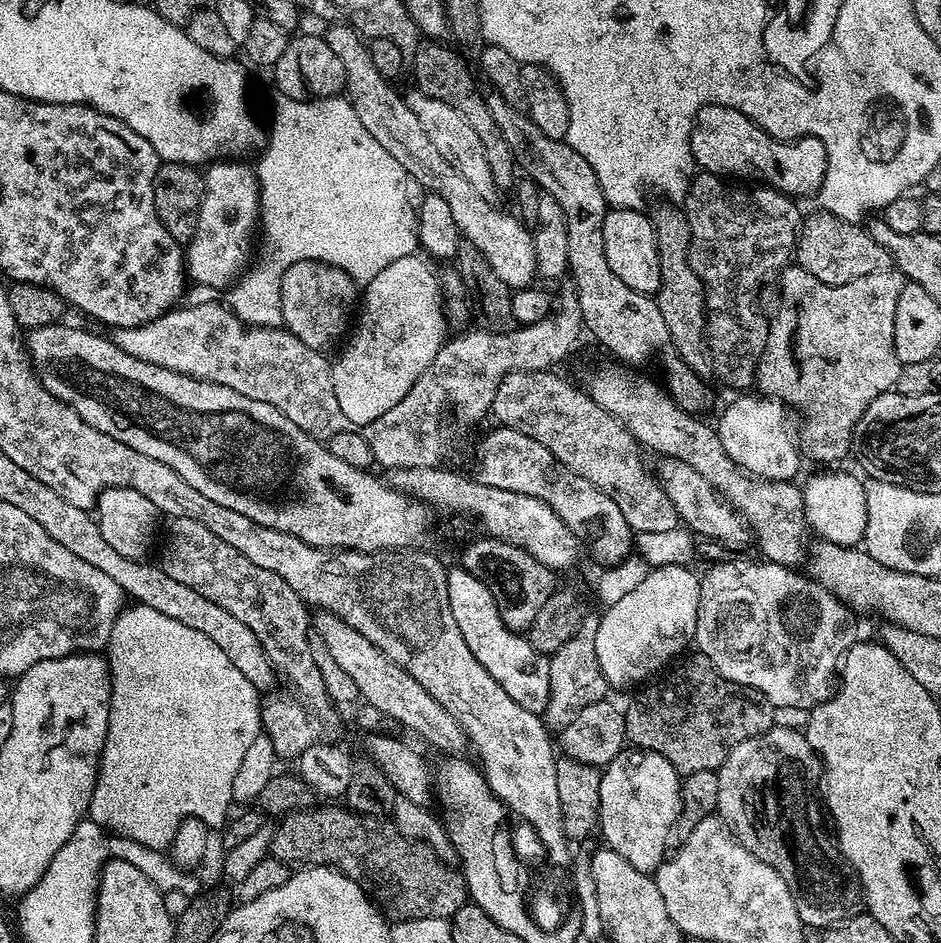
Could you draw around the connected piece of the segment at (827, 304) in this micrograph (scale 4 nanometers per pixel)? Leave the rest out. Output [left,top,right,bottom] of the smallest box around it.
[756,266,906,466]

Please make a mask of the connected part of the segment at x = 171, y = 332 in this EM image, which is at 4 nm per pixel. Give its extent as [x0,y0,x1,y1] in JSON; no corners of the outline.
[114,304,349,442]

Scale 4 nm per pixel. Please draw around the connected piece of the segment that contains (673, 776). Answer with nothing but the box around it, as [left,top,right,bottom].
[598,750,682,874]

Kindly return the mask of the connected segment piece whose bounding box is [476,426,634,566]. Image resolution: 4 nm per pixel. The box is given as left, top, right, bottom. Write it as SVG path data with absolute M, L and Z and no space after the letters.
M496 426L493 429L493 432L488 432L481 438L480 445L476 448L476 464L480 467L478 479L483 484L498 486L498 490L514 490L514 494L530 494L530 498L538 498L546 502L550 510L554 510L554 514L558 514L558 518L562 518L562 522L566 522L566 526L570 526L572 533L586 545L587 551L588 548L592 551L593 558L600 563L600 566L617 564L627 556L633 555L632 527L628 525L622 510L618 510L618 505L614 503L614 498L610 498L610 494L598 490L594 482L586 482L586 478L574 474L574 470L558 462L558 458L554 458L554 454L550 454L550 450L542 446L542 442L534 442L534 438L526 438L526 434L513 428Z

